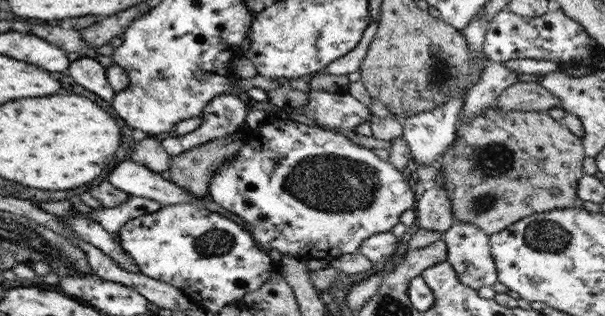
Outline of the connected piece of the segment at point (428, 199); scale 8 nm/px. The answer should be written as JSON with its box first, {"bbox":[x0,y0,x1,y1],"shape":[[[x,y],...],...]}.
{"bbox":[414,173,453,234],"shape":[[[439,173],[435,180],[428,185],[414,204],[416,222],[419,228],[434,230],[439,234],[445,234],[445,230],[453,223],[451,204],[442,186],[444,177]]]}

